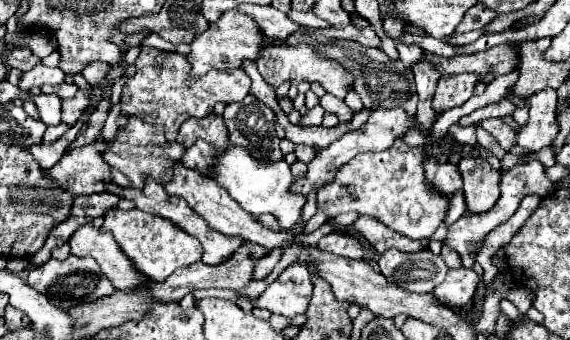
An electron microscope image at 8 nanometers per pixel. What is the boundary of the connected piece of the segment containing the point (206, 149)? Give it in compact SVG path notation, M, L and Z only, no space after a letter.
M198 139L196 145L186 151L186 155L182 159L182 165L190 167L190 169L196 169L202 175L212 179L212 147L206 141Z

